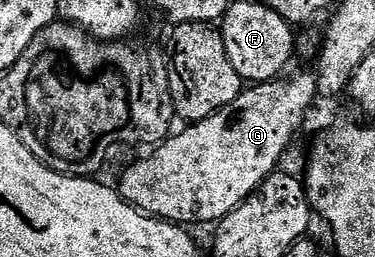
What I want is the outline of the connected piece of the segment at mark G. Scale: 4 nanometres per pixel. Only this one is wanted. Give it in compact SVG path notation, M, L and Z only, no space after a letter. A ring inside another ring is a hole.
M315 74L296 75L289 83L280 82L284 81L249 86L218 113L185 126L185 131L177 130L153 150L156 151L153 155L130 164L118 184L124 202L137 207L145 215L164 219L167 223L219 224L239 203L254 194L263 179L281 166L280 158L283 157L284 150L291 145L296 130L303 125L304 114L311 109L312 102L317 102Z

